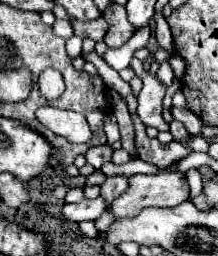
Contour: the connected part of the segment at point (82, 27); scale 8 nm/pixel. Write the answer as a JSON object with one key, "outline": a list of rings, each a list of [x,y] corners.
{"outline":[[[103,17],[93,19],[93,21],[71,21],[71,25],[73,25],[77,37],[81,37],[81,39],[89,37],[93,41],[103,41],[103,37],[107,33],[107,27],[109,27]]]}

